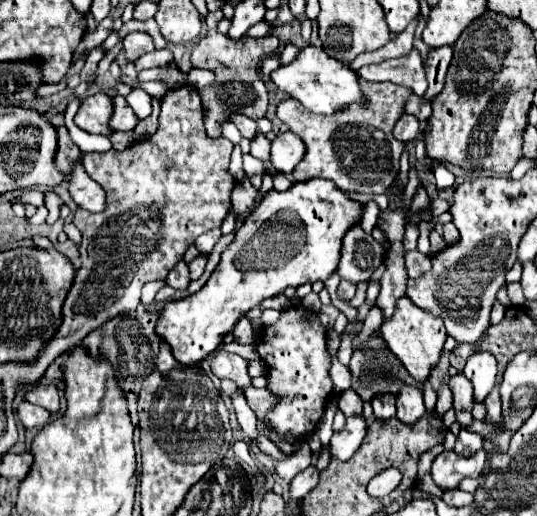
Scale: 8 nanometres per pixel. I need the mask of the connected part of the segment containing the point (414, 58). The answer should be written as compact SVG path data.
M412 49L408 55L398 59L390 59L378 65L366 65L358 71L358 75L366 81L392 81L412 87L416 95L424 95L428 89L424 63L418 49Z

